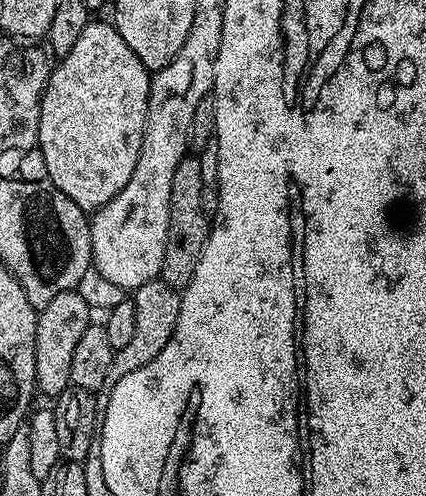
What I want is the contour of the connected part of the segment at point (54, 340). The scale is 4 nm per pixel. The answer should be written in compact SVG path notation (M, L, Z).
M77 290L65 291L57 297L52 297L48 305L38 311L38 324L36 325L36 377L34 382L37 390L49 397L56 397L67 387L71 386L72 349L80 342L84 329L91 326L92 309L78 295Z

